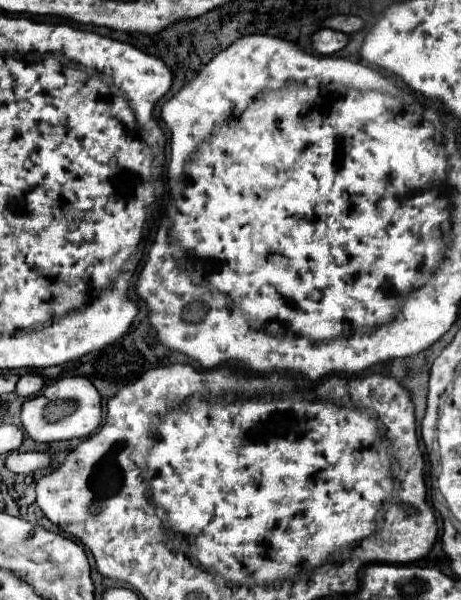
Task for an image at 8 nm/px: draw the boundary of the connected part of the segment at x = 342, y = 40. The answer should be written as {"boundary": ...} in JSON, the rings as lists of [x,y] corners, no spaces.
{"boundary":[[[323,27],[311,39],[313,39],[313,49],[317,53],[321,53],[321,55],[333,55],[333,53],[341,51],[349,43],[351,37],[345,35],[345,33],[341,33],[341,31]]]}

